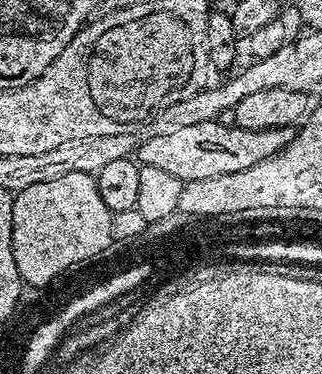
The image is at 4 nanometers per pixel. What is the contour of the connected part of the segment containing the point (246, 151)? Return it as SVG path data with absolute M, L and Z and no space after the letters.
M227 121L185 125L181 129L172 129L170 133L161 133L158 137L149 137L139 144L138 162L145 167L153 165L188 183L201 181L201 177L221 177L221 173L249 169L249 165L257 165L257 161L265 161L273 154L272 147L269 147L273 138L271 131L254 131L223 122Z

